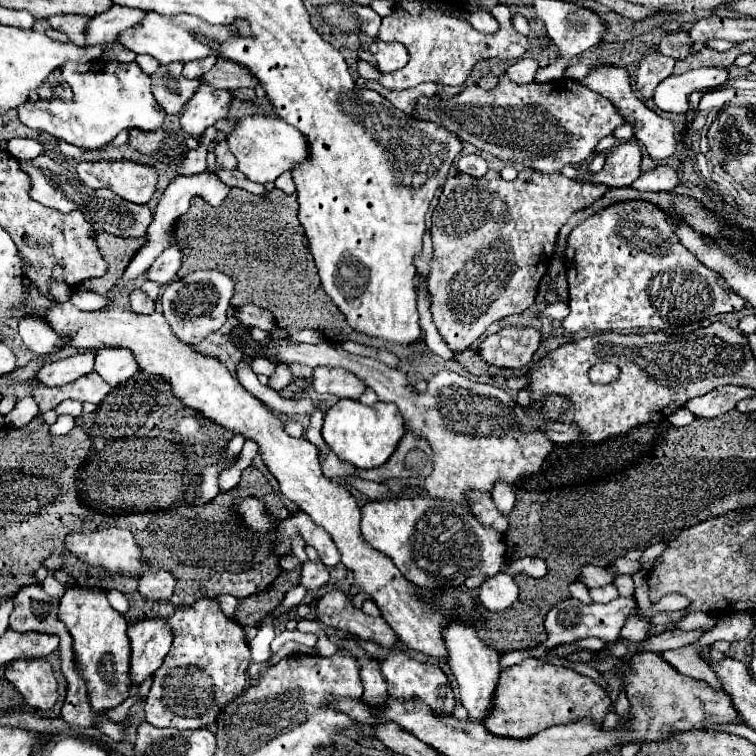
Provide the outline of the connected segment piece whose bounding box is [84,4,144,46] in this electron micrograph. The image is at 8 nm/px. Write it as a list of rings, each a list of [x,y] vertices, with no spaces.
[[[114,4],[108,12],[94,16],[86,26],[86,42],[84,46],[100,46],[112,42],[120,32],[136,26],[142,18],[144,10],[138,8],[124,8]]]

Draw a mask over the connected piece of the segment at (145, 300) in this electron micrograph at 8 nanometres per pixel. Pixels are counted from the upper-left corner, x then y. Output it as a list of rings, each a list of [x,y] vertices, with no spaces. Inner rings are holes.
[[[134,290],[130,294],[130,310],[136,314],[150,314],[150,312],[154,312],[154,302],[140,290]]]

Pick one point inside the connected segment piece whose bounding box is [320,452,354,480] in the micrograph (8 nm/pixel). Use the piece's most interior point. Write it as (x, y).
(333, 467)

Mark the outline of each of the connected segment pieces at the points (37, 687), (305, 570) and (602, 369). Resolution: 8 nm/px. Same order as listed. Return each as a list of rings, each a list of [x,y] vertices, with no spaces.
[[[16,660],[8,664],[6,678],[32,708],[48,710],[58,698],[58,683],[46,660]]]
[[[306,560],[302,564],[302,582],[300,584],[304,588],[308,588],[310,592],[316,592],[320,586],[326,584],[326,580],[328,580],[328,570],[320,560],[316,560],[316,562]]]
[[[596,364],[590,370],[590,380],[598,384],[610,384],[618,378],[618,368],[614,364]]]

